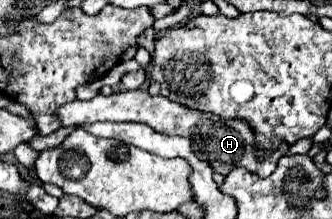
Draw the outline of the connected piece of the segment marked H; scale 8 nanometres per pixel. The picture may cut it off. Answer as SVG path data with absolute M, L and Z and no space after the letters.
M125 91L125 93L113 93L109 97L97 95L89 101L73 101L59 109L59 117L63 125L81 125L81 123L95 123L95 121L135 121L135 123L147 123L155 131L167 133L167 135L183 135L189 137L193 143L193 151L199 159L207 161L213 171L221 175L229 175L235 167L245 167L251 173L257 173L259 177L267 177L275 171L279 157L287 153L287 145L279 145L275 153L267 157L255 157L255 131L247 121L239 119L221 119L213 113L199 113L199 109L187 109L185 105L175 105L175 101L167 101L163 95L149 95L145 91Z

